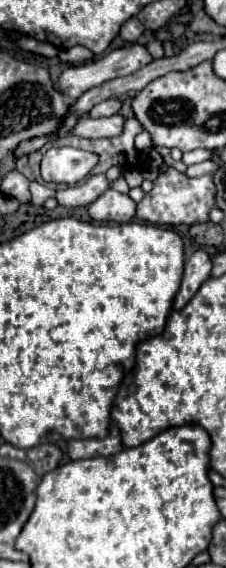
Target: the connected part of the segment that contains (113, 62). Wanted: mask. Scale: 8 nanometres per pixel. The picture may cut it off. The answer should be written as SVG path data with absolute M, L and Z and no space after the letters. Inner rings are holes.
M131 44L123 46L119 50L109 52L107 56L79 64L79 66L69 66L67 70L61 72L59 80L55 82L55 88L65 94L71 100L77 100L83 92L101 86L107 80L113 80L117 76L127 76L137 72L139 68L147 66L151 62L151 54L145 50L141 44Z

